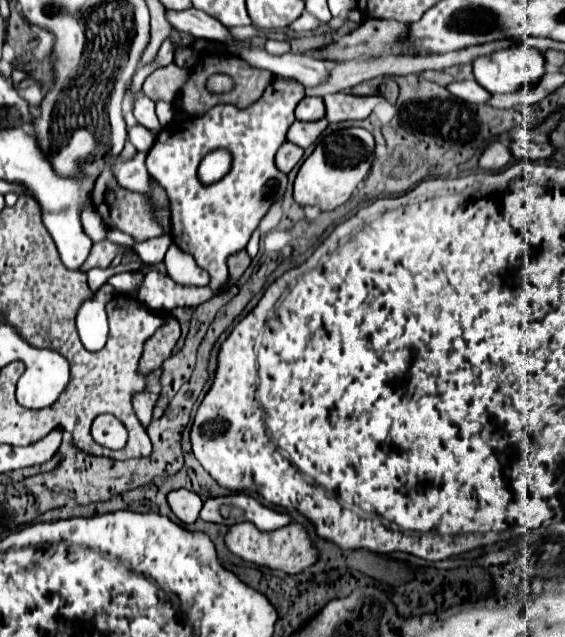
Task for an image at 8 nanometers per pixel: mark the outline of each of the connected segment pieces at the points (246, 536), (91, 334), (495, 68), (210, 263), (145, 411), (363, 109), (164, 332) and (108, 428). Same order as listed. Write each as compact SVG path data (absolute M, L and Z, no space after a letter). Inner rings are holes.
M240 522L228 528L224 538L228 550L242 558L244 562L252 562L258 568L270 568L270 570L282 570L284 574L300 574L306 568L314 566L318 562L318 548L314 546L306 526L302 524L288 524L276 532L260 532L252 522Z
M104 284L98 292L94 292L94 298L86 300L82 308L78 310L78 334L86 350L100 350L108 340L108 318L104 304L112 298L114 288L110 284Z
M528 44L500 50L474 60L474 78L490 94L518 92L526 84L538 84L546 74L544 56Z
M276 78L250 108L240 110L232 104L218 104L204 116L170 122L148 152L146 168L170 200L172 240L180 250L192 254L200 268L210 274L212 290L220 290L229 276L228 256L246 248L270 206L284 198L288 180L274 166L274 154L286 142L286 132L296 120L294 108L302 96L302 84L288 84ZM210 146L230 150L234 160L232 170L222 180L204 186L196 170Z
M142 392L138 396L134 396L134 410L136 410L136 416L138 420L146 426L150 426L152 422L152 412L154 412L154 404L158 402L158 394L150 394L150 392Z
M328 94L324 96L326 104L326 120L328 122L344 122L344 120L364 120L372 114L376 104L384 98L380 96L352 96L352 94Z
M168 314L166 316L166 326L158 328L156 334L144 344L144 352L140 358L140 372L152 372L158 370L166 358L172 356L172 350L180 338L180 326L178 320Z
M100 414L94 419L91 435L98 444L110 450L122 450L128 444L128 432L124 424L111 414Z

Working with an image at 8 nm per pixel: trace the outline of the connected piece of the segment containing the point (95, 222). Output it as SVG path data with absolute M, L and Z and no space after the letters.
M86 208L86 210L82 212L82 224L84 224L86 234L88 234L94 242L106 238L108 228L106 228L106 224L102 222L100 214L98 214L98 212L92 212L92 208Z

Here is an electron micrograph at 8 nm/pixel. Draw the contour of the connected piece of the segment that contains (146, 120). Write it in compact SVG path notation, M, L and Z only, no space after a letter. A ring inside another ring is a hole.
M140 94L136 98L136 102L134 102L134 116L136 116L136 120L144 128L148 128L152 134L158 134L158 130L162 130L162 124L158 122L158 116L156 116L154 110L156 110L156 104L148 96Z

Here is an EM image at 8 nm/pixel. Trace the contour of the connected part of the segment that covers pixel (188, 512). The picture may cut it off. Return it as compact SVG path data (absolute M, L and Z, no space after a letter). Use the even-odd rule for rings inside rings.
M174 490L168 494L168 504L172 512L184 522L184 524L194 524L198 520L198 514L202 510L202 500L190 490Z

